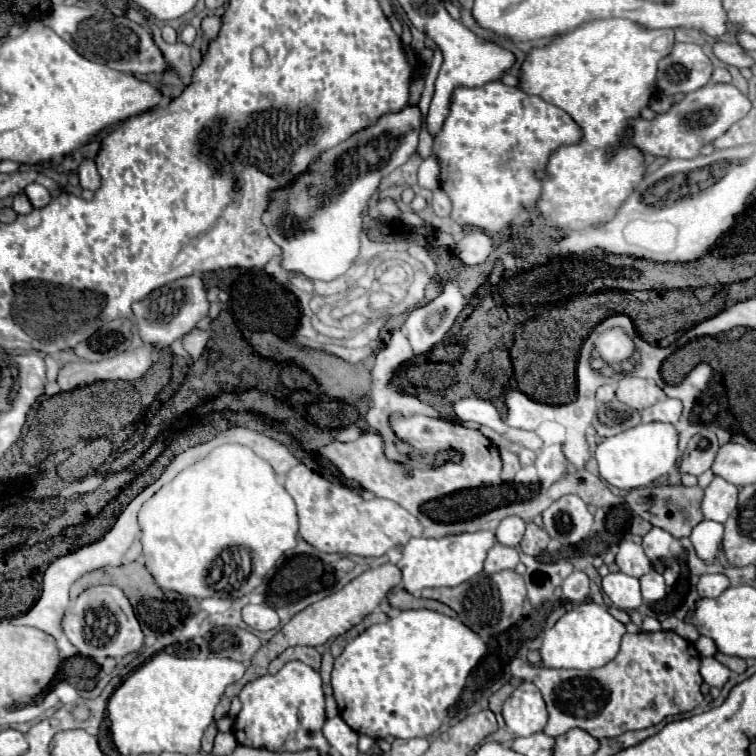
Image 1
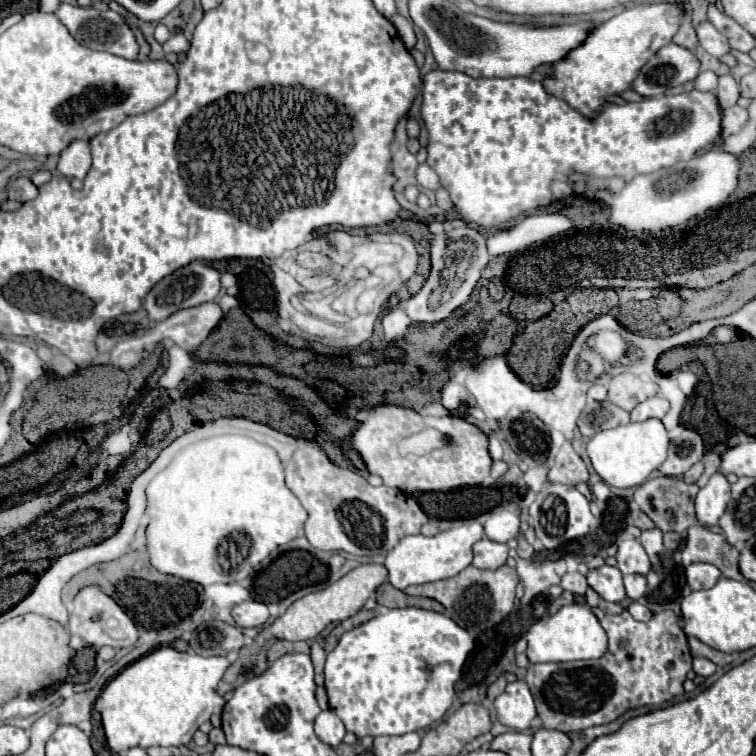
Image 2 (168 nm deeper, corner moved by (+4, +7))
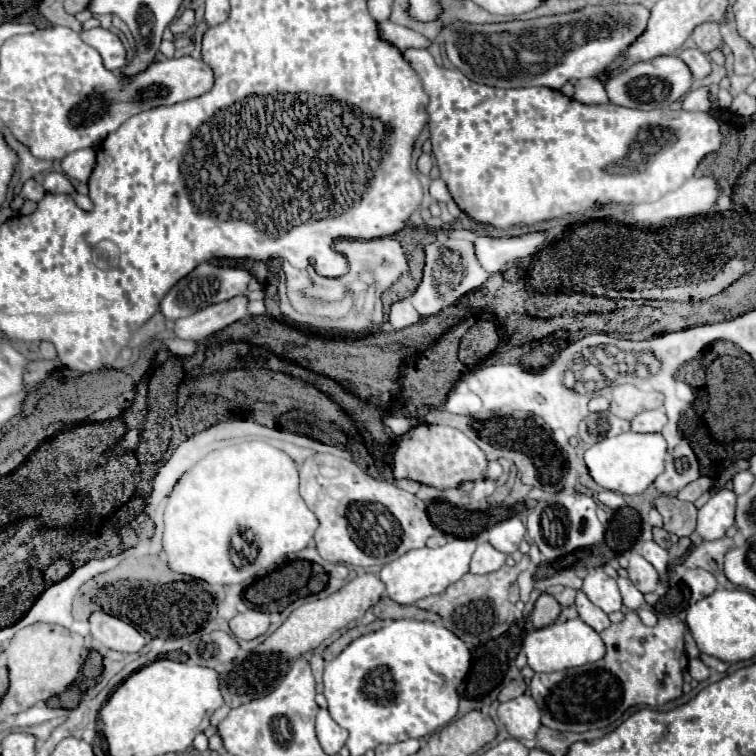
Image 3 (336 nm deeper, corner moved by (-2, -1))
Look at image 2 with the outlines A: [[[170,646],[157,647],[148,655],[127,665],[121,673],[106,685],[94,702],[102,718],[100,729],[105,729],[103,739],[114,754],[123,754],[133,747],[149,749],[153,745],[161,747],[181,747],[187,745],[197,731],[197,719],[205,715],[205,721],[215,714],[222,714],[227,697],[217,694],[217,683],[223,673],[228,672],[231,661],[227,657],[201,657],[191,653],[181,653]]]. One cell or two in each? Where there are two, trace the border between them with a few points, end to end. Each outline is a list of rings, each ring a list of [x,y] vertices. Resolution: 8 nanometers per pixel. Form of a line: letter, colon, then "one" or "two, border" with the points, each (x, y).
A: one

